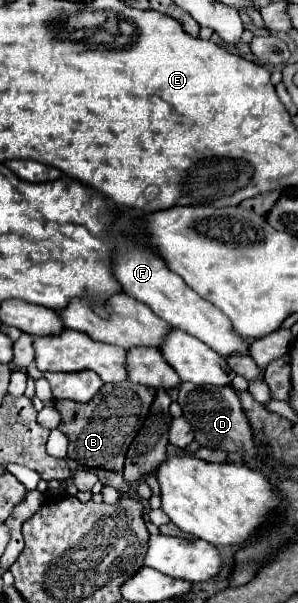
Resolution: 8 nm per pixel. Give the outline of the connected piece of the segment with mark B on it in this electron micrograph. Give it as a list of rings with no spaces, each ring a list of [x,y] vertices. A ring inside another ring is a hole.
[[[131,382],[105,384],[97,396],[89,402],[69,402],[57,400],[55,408],[61,414],[59,430],[69,438],[67,458],[77,460],[87,468],[103,470],[123,470],[125,454],[143,426],[143,420],[149,414],[149,408],[155,400],[155,390],[147,386],[135,386]]]

